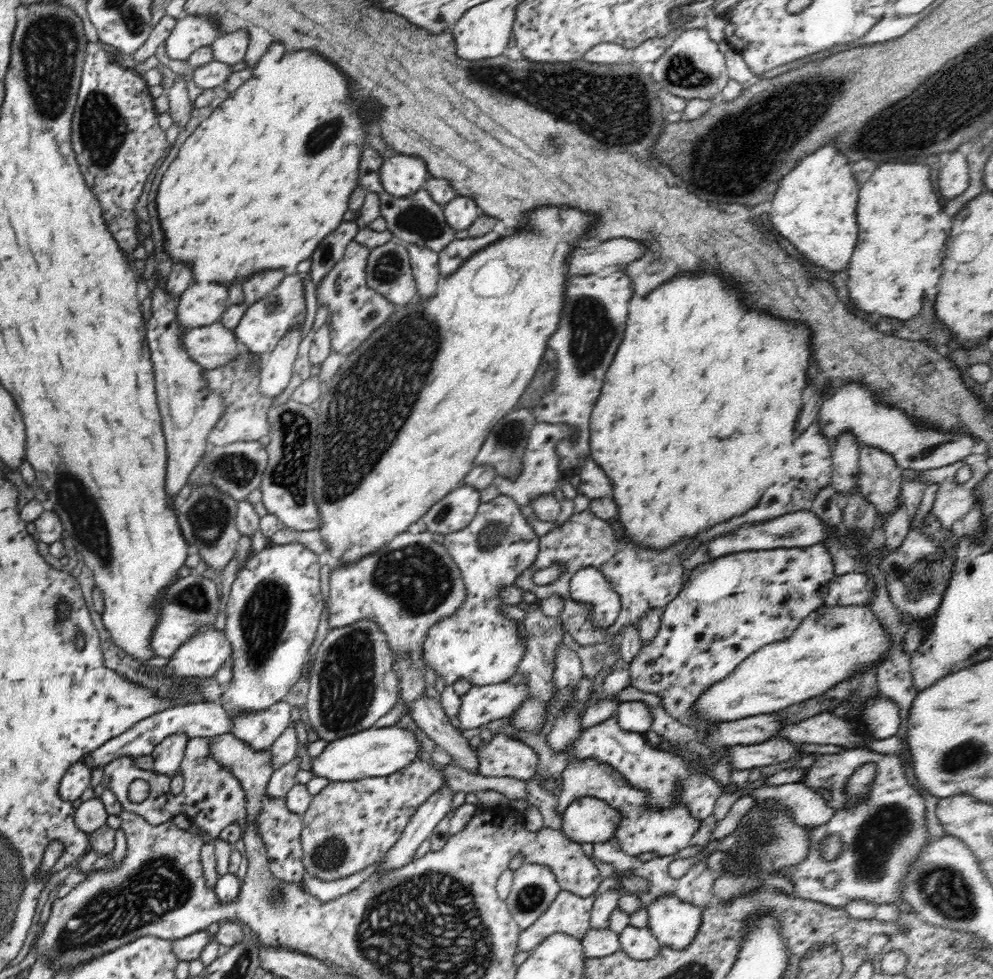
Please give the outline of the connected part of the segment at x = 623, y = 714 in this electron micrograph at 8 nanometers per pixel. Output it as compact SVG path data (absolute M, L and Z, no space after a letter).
M625 701L617 704L618 710L614 712L618 729L630 733L644 733L650 730L652 726L652 715L648 713L647 706L642 701Z

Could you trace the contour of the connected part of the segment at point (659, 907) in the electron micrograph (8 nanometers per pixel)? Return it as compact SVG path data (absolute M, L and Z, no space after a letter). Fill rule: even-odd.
M664 893L646 906L647 927L660 946L684 948L699 927L703 907L680 900L674 893Z

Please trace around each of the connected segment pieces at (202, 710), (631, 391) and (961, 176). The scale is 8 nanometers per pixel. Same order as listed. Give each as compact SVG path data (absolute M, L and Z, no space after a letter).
M206 702L206 704L190 704L186 706L178 706L166 710L165 712L152 715L149 718L144 718L135 726L132 726L126 732L119 734L116 738L110 738L108 742L104 742L102 746L92 750L90 754L86 754L84 758L80 758L80 765L90 768L92 771L96 768L106 767L110 762L121 757L134 756L149 756L154 752L154 748L163 742L171 735L184 735L186 739L204 738L208 739L210 736L216 734L226 734L234 730L234 724L226 717L224 709L218 702Z
M701 273L702 276L687 274L672 278L662 288L658 287L658 290L644 297L632 297L628 302L624 340L604 374L604 384L590 416L589 457L609 479L609 496L616 505L615 519L622 528L621 538L636 548L649 548L657 552L664 552L682 540L694 539L700 532L710 530L716 524L753 510L766 490L775 482L780 482L785 458L791 456L793 440L798 436L797 418L794 416L798 414L802 390L806 387L805 377L808 376L809 330L803 324L783 322L762 314L748 314L742 310L740 297L721 278L706 273Z
M956 149L950 160L940 169L937 178L938 192L944 200L959 197L969 187L970 173L964 156Z

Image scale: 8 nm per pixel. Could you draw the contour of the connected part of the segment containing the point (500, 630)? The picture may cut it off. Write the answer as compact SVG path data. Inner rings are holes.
M499 494L478 506L468 526L445 535L444 545L460 569L468 596L454 616L428 630L422 659L446 684L452 686L458 678L480 686L507 682L523 653L517 621L506 620L499 613L503 603L494 597L499 586L513 584L522 570L531 568L539 549L539 535L528 526L520 507L509 496Z

